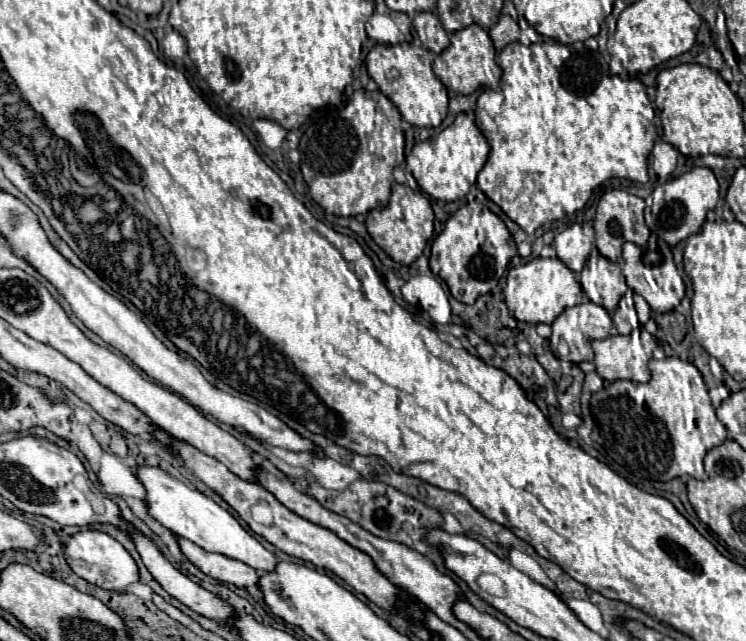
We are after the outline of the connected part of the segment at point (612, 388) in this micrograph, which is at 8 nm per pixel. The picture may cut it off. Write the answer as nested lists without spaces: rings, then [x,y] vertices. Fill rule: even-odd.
[[[666,357],[662,361],[650,361],[650,375],[650,383],[614,381],[592,395],[590,407],[604,439],[604,449],[618,465],[626,467],[638,479],[670,481],[682,475],[702,479],[704,455],[708,453],[708,449],[726,441],[726,427],[718,421],[712,409],[708,389],[700,377],[700,371],[688,361]],[[698,429],[702,431],[702,437]]]

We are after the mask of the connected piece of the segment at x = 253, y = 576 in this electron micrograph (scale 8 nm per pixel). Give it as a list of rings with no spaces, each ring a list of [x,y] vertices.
[[[178,537],[178,545],[180,545],[182,555],[208,577],[214,577],[222,583],[232,583],[236,587],[250,587],[250,585],[258,583],[260,573],[242,561],[230,559],[226,555],[210,553],[206,549],[198,547],[196,543],[190,543],[188,539],[182,539],[182,537]]]

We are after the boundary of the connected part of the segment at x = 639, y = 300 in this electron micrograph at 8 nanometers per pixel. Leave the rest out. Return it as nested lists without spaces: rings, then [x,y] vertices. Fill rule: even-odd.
[[[634,295],[634,303],[636,303],[638,319],[640,319],[640,323],[644,325],[644,323],[650,319],[650,307],[648,307],[648,303],[644,301],[644,297],[640,297],[640,295]]]

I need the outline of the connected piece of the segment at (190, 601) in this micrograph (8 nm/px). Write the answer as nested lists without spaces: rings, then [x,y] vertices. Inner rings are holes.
[[[130,531],[130,533],[134,535],[134,541],[136,541],[136,547],[138,547],[138,553],[140,553],[144,565],[148,567],[148,571],[154,575],[154,579],[156,579],[172,597],[176,597],[180,603],[188,605],[188,607],[194,609],[196,613],[200,613],[200,615],[204,615],[204,617],[208,617],[208,619],[218,619],[220,623],[226,623],[226,619],[230,619],[230,615],[234,615],[234,609],[232,609],[226,601],[218,599],[216,595],[212,595],[212,593],[206,591],[206,589],[202,589],[198,583],[194,583],[194,581],[188,579],[186,575],[182,575],[174,565],[170,565],[170,561],[164,559],[164,555],[158,551],[158,547],[156,547],[148,537],[144,537],[144,535],[138,533],[138,531]]]

